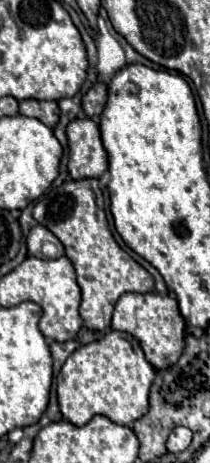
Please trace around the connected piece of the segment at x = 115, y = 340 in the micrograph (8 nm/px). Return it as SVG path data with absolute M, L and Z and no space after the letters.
M110 329L102 339L76 349L62 365L56 379L60 413L76 427L86 425L94 415L104 415L118 425L130 427L148 411L148 393L154 373L138 341L128 333Z

